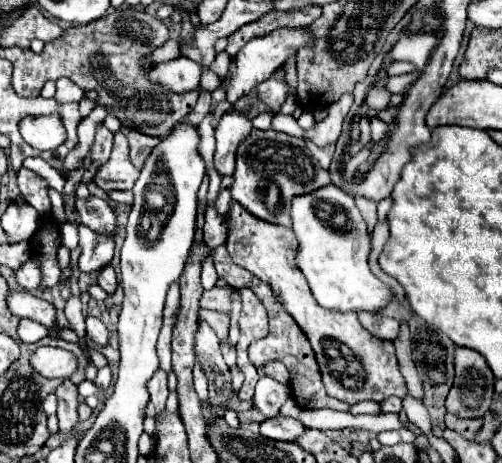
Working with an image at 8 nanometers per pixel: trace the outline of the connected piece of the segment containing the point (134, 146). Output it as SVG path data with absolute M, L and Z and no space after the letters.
M122 126L120 132L128 138L128 144L130 144L130 160L140 170L144 158L152 152L152 146L156 146L156 142L160 142L160 138L152 138L152 136L140 134L138 130L132 130L132 128L126 128L126 126Z

